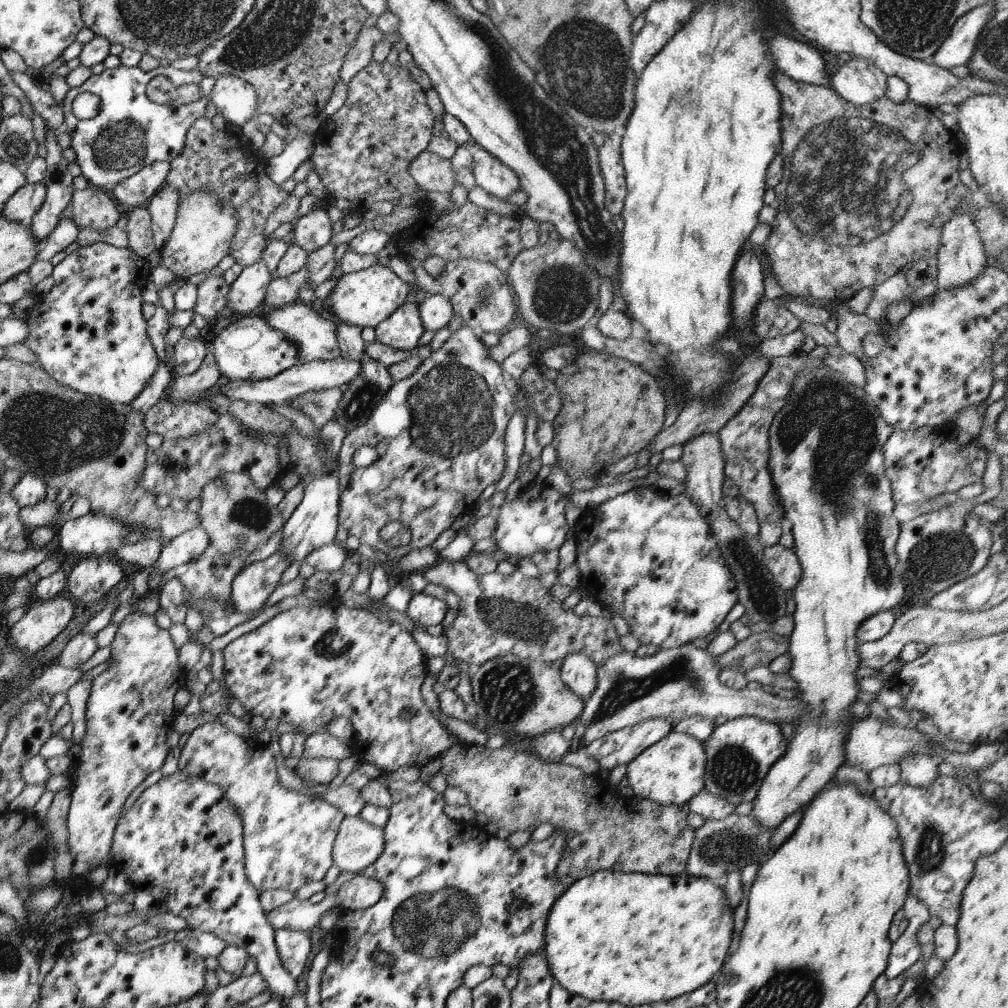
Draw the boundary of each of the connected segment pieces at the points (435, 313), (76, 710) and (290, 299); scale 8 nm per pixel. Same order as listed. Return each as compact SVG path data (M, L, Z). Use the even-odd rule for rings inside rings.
M441 294L430 295L417 305L421 326L432 333L445 328L454 314L448 297Z
M83 678L67 690L66 703L70 708L70 721L73 726L73 743L79 744L85 736L85 709L89 692L91 692L91 678Z
M303 265L297 272L285 277L275 276L267 285L262 308L281 308L294 303L299 288L308 287L307 268Z

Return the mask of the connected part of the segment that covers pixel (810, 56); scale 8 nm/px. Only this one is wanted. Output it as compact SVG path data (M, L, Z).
M773 36L767 42L769 56L775 69L781 71L791 80L805 84L830 86L829 78L823 72L821 51L811 47L805 40L792 40L787 36Z

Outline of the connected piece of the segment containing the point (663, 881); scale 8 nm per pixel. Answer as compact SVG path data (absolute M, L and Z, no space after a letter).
M601 870L589 876L576 880L570 887L564 889L561 896L551 905L545 921L545 951L548 977L553 978L559 986L563 986L572 995L583 996L590 1001L617 1002L623 1006L641 1006L649 1003L667 1002L683 994L703 986L720 970L723 959L731 942L733 931L733 909L725 904L725 892L721 885L705 878L695 878L687 874L679 876L651 875L639 873L622 873L610 870Z

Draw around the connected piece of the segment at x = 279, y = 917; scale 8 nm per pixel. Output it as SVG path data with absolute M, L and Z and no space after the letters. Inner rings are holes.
M336 894L325 896L318 903L311 903L309 899L302 901L291 899L271 912L265 913L265 920L273 930L289 929L309 933L311 928L318 926L323 912L336 908Z

